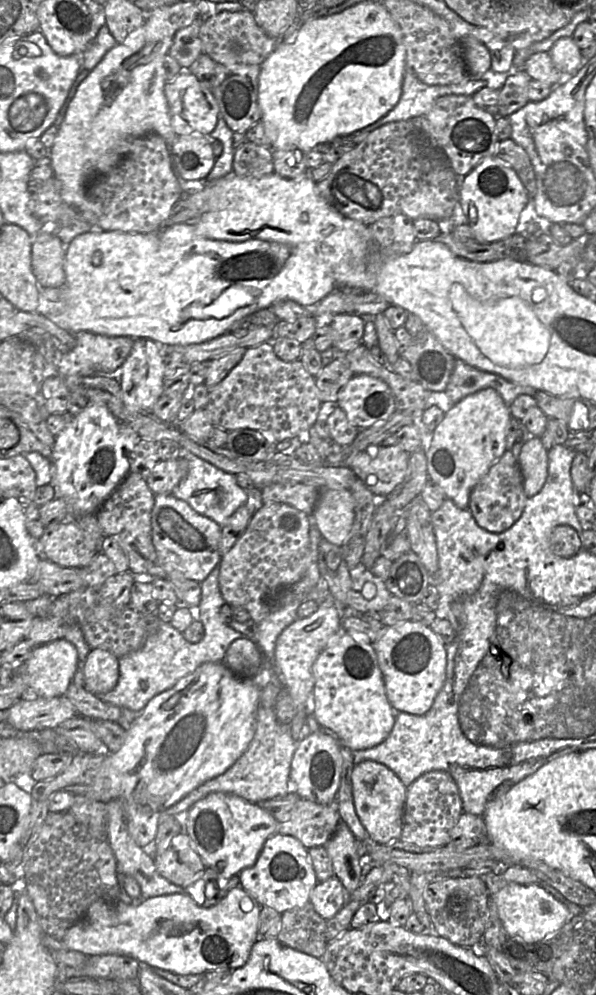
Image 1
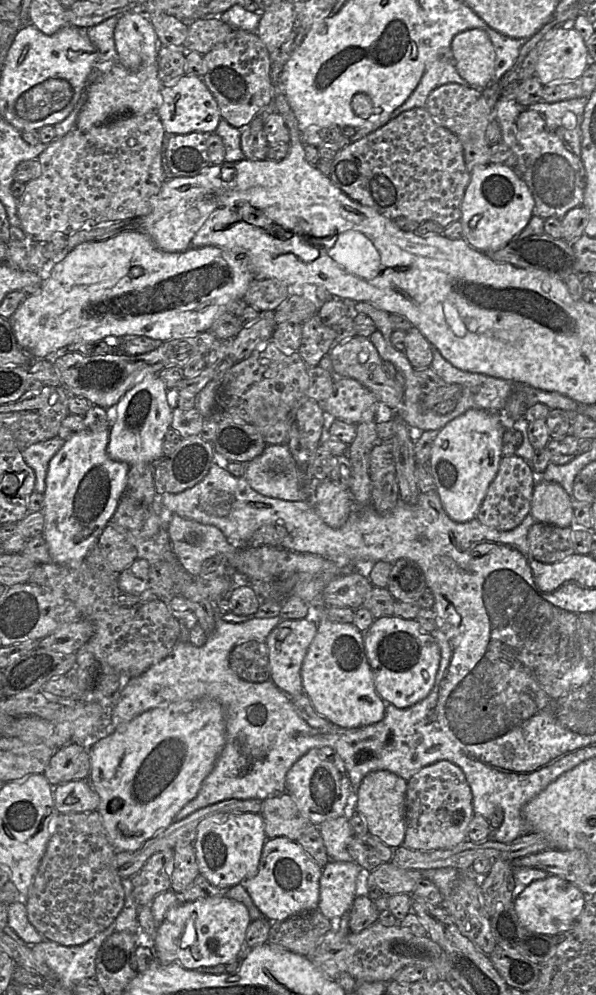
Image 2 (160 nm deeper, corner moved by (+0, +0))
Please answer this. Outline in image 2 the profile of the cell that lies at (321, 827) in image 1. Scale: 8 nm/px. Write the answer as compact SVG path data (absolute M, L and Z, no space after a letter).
M288 793L262 800L260 814L264 820L267 839L281 836L296 841L309 826L314 825L301 813L296 802Z

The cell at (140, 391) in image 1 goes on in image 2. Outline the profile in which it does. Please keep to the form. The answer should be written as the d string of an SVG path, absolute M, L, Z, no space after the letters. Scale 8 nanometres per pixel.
M157 374L143 377L116 404L116 419L109 429L108 456L130 466L159 460L163 457L162 444L171 426L174 408L171 392L160 377Z

